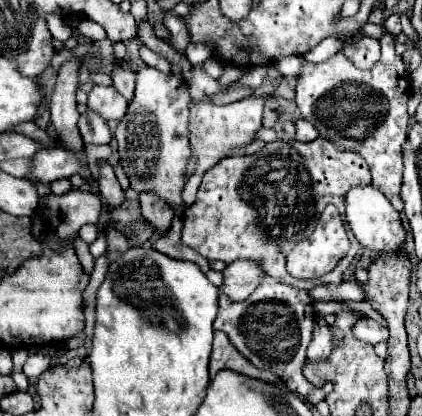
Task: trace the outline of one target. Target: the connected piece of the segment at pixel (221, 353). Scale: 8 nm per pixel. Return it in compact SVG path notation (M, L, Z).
M214 331L214 347L210 357L210 375L214 377L220 369L232 369L238 373L244 373L248 377L256 377L262 381L276 381L278 377L274 373L268 373L266 369L256 369L234 345L224 337L222 331Z

